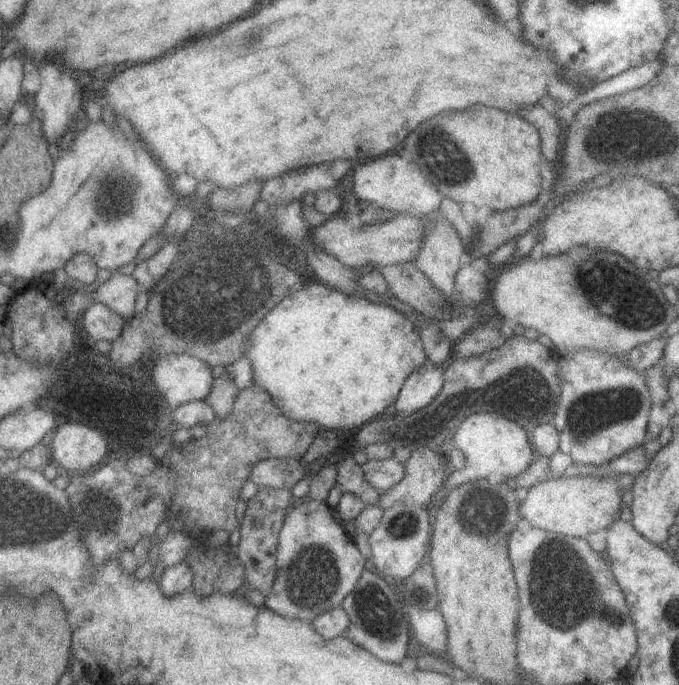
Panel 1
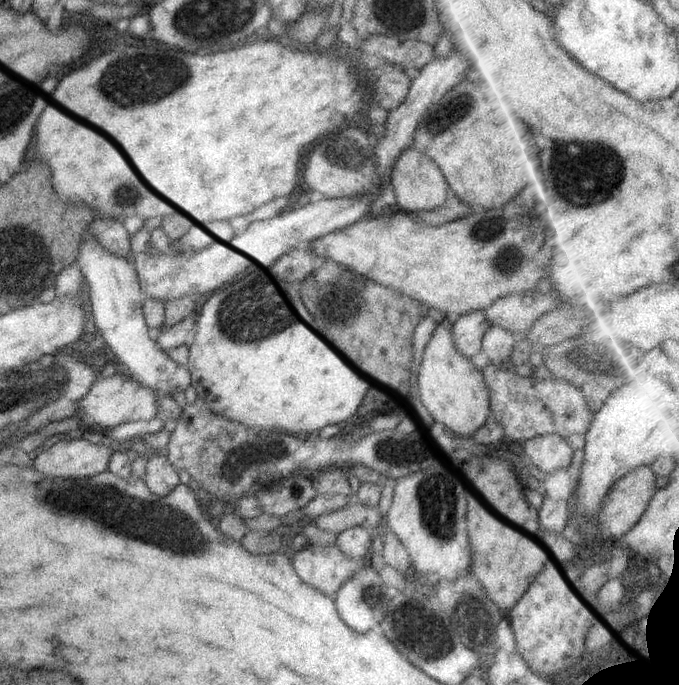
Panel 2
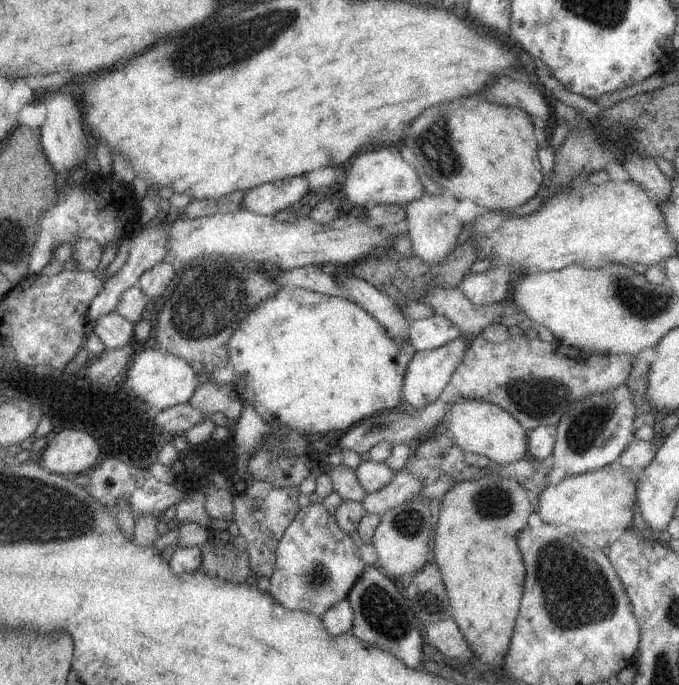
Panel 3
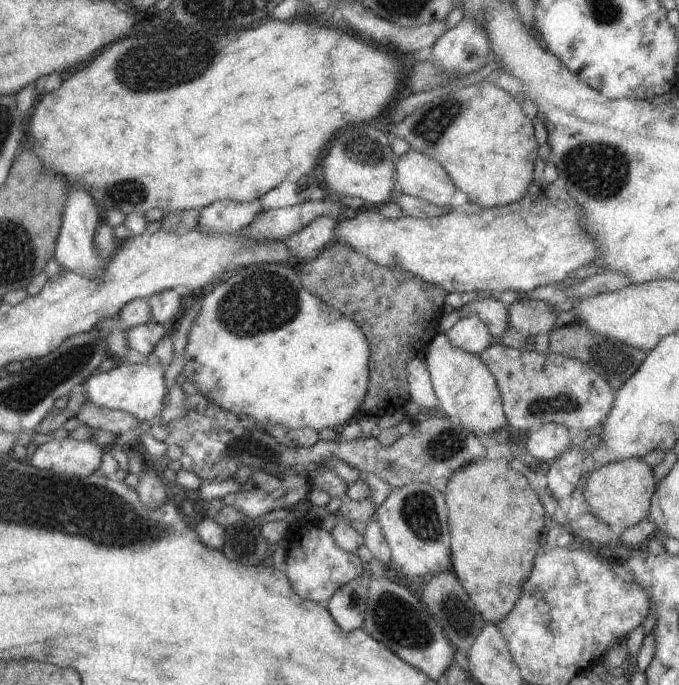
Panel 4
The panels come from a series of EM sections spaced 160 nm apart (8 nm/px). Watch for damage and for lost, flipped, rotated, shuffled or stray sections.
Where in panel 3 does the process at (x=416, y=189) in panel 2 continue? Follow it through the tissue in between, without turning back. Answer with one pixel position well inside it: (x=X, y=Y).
(x=430, y=221)

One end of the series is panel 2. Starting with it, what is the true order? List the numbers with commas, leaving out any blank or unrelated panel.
2, 4, 3, 1

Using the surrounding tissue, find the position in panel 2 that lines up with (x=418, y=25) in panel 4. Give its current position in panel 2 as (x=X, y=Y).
(x=415, y=34)

